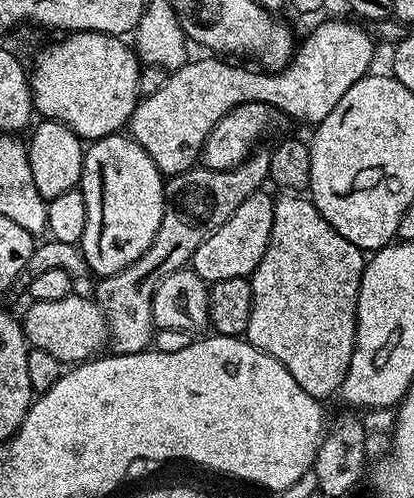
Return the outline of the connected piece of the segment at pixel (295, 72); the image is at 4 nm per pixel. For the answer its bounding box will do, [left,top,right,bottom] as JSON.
[129,19,374,173]

